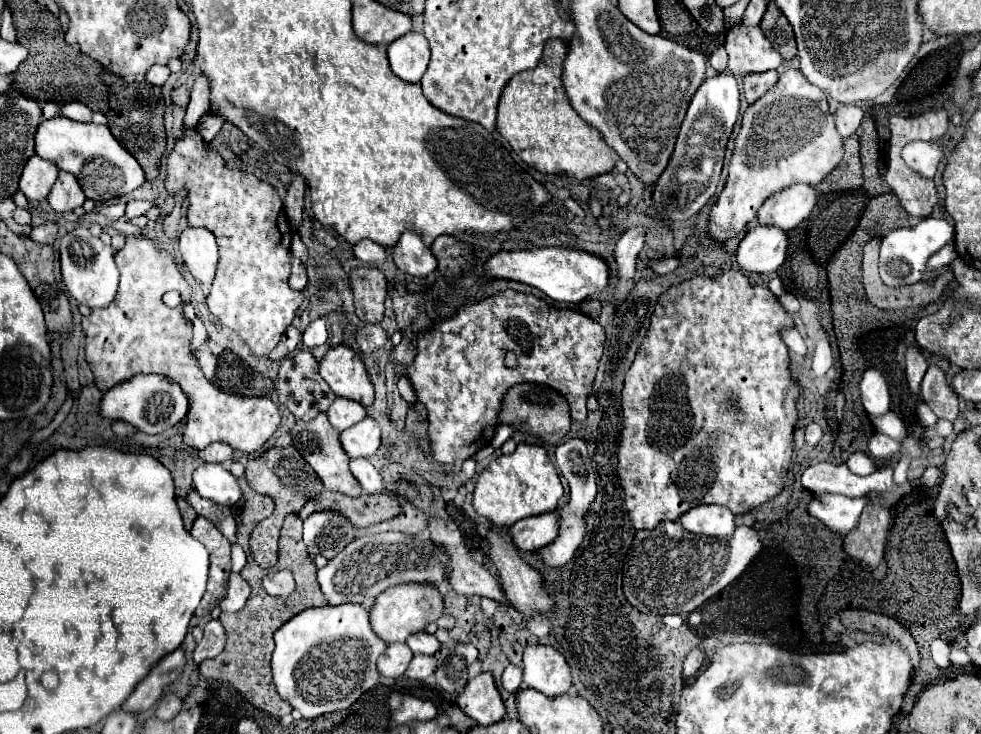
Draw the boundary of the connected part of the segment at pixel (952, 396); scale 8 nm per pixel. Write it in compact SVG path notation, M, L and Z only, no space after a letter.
M929 366L921 382L921 398L935 412L937 418L955 420L959 412L957 394L949 388L945 374L937 366Z

